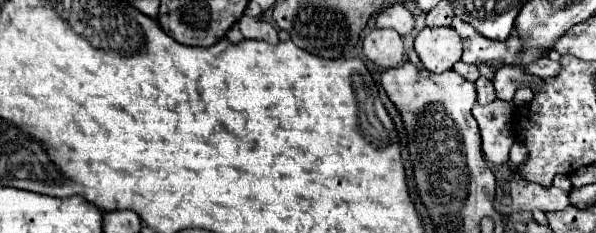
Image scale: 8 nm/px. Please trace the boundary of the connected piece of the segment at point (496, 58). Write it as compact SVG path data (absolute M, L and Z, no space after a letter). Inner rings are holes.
M453 19L451 27L459 33L461 45L463 45L463 57L461 61L473 63L473 65L513 65L517 53L521 51L521 41L517 39L517 33L505 41L505 43L493 43L485 39L483 35L477 35L469 23L463 23L461 19Z

